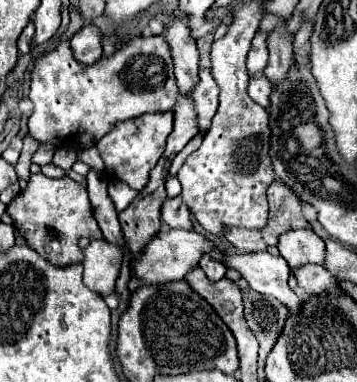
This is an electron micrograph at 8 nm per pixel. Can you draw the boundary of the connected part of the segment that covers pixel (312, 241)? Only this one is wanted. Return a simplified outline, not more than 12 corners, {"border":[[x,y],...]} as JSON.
{"border":[[312,229],[280,235],[278,251],[292,271],[324,263],[324,241]]}

